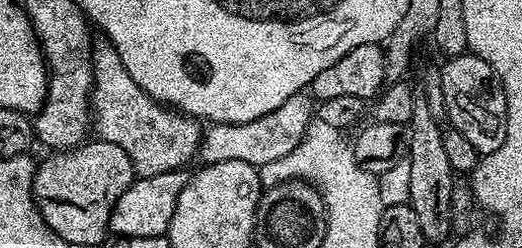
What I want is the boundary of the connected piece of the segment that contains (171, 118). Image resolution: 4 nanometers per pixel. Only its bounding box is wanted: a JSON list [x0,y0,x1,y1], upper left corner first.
[90,40,203,178]

